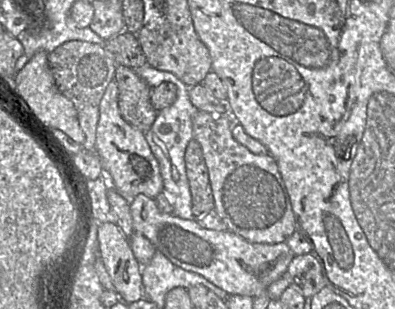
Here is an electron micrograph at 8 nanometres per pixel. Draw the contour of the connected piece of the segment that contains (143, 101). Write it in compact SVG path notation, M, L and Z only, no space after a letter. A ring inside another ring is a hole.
M117 65L114 76L118 85L118 107L123 119L146 133L157 116L150 96L152 88L127 66Z

